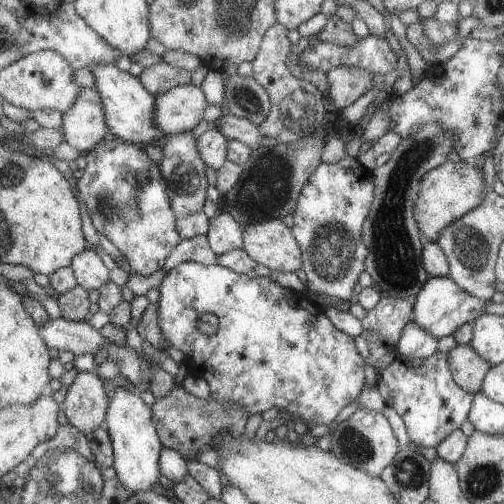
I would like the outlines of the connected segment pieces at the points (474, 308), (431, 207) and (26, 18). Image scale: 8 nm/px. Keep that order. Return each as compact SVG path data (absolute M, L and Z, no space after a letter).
M448 275L444 277L429 277L425 281L423 288L417 293L417 298L413 299L413 321L418 327L423 327L426 333L433 335L437 340L442 336L451 335L465 323L474 322L477 317L484 312L487 301L470 295L468 291L457 286L456 282Z
M445 160L428 170L419 181L418 195L412 208L422 237L427 241L435 241L448 223L456 221L481 204L484 190L484 171L482 168L475 168L471 161L460 160L453 163Z
M50 2L46 5L25 3L23 8L11 9L17 17L20 29L14 38L14 46L20 47L23 55L35 51L52 50L59 53L76 70L96 65L113 65L122 56L122 52L105 42L101 35L92 29L76 13L75 7L69 3Z

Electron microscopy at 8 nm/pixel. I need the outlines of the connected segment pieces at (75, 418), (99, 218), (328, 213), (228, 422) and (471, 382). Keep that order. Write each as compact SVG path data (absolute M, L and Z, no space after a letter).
M77 372L66 387L63 414L73 428L84 434L91 433L103 426L108 399L103 390L103 380L95 372Z
M101 140L83 153L86 165L81 177L74 180L78 197L89 211L95 231L105 236L125 256L131 270L140 275L151 274L162 268L165 257L179 244L180 235L175 232L177 213L173 210L172 202L169 202L169 194L166 193L166 184L158 163L149 159L149 150L127 141L116 141L112 147L106 144L107 140Z
M348 155L334 164L320 162L299 191L290 229L302 252L300 268L305 273L307 292L313 290L321 295L348 300L351 286L363 272L363 260L368 250L359 238L375 194L375 183L365 176L365 172L367 170L357 162L353 164Z
M172 386L167 396L155 399L152 404L153 418L161 442L170 449L176 450L185 460L195 461L199 452L207 449L213 436L221 429L227 429L233 438L239 438L244 432L248 414L236 404L218 403L209 398L200 399L183 391L180 386Z
M469 344L456 345L447 355L452 377L460 387L472 394L479 393L483 380L491 369L490 364L485 362Z

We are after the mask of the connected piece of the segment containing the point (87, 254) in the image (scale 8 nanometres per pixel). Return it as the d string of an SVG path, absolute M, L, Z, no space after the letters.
M86 248L76 254L69 263L76 284L85 290L101 288L108 281L108 271L94 248Z

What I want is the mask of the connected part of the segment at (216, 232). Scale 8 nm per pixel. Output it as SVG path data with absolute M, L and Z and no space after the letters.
M221 213L208 221L208 231L205 236L209 248L217 255L239 249L242 246L242 229L232 216Z

